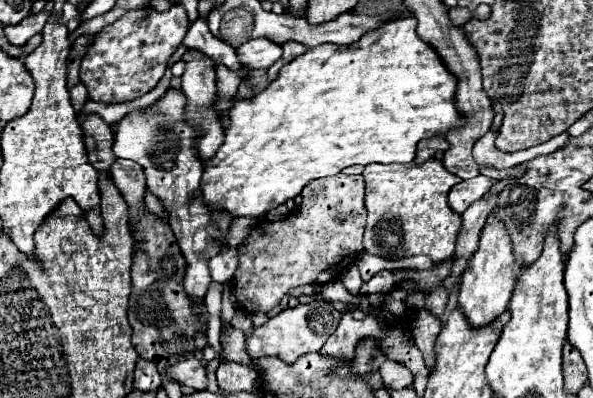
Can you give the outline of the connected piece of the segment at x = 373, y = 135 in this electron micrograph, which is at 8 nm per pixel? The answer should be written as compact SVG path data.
M415 17L395 19L391 23L385 23L381 29L367 33L363 39L359 39L351 47L337 47L337 49L331 51L331 43L325 43L325 45L317 45L313 49L307 49L303 55L299 55L297 59L287 63L279 71L279 77L273 83L269 83L267 89L263 89L261 93L257 93L251 99L238 99L229 111L229 125L224 129L224 142L217 153L213 155L213 159L209 159L205 173L203 173L203 179L201 179L199 197L203 199L203 195L205 195L205 205L211 211L227 211L231 217L261 217L267 211L283 205L287 199L295 199L303 191L303 187L309 185L311 181L321 179L321 177L329 177L329 175L337 175L339 171L343 171L349 165L355 165L355 163L361 163L361 165L369 165L369 163L411 163L415 149L417 149L417 143L421 139L435 137L435 135L447 135L447 131L463 125L463 119L459 117L459 113L455 109L457 79L447 71L447 67L443 65L437 51L431 45L427 45L423 39L419 39L419 35L415 33L415 25L417 25Z

